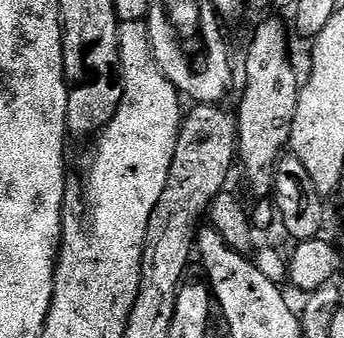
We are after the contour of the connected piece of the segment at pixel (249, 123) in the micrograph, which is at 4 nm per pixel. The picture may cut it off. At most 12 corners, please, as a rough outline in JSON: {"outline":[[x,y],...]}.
{"outline":[[278,18],[253,31],[238,165],[271,190],[302,88]]}

